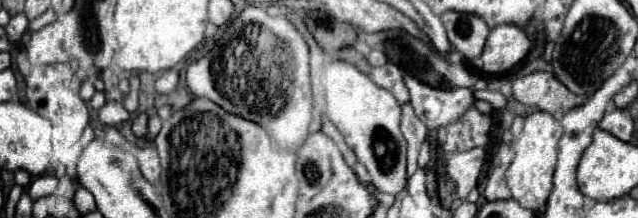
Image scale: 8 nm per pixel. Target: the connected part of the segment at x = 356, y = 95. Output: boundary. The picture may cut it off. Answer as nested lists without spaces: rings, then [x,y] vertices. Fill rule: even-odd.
[[[331,61],[325,73],[327,105],[325,117],[341,131],[349,149],[367,167],[373,185],[389,195],[403,191],[407,177],[407,143],[399,131],[401,107],[391,91],[377,87],[367,73],[361,73],[347,61]]]

